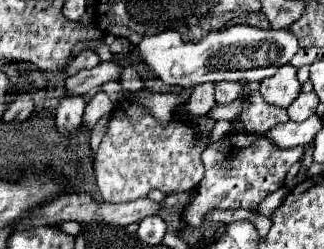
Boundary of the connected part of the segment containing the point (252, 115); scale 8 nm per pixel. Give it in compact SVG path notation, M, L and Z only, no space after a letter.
M258 90L244 94L244 98L246 98L246 106L244 106L242 114L240 114L240 120L242 120L246 132L250 132L250 134L264 134L272 126L276 126L280 122L288 122L286 110L270 106L258 94Z

